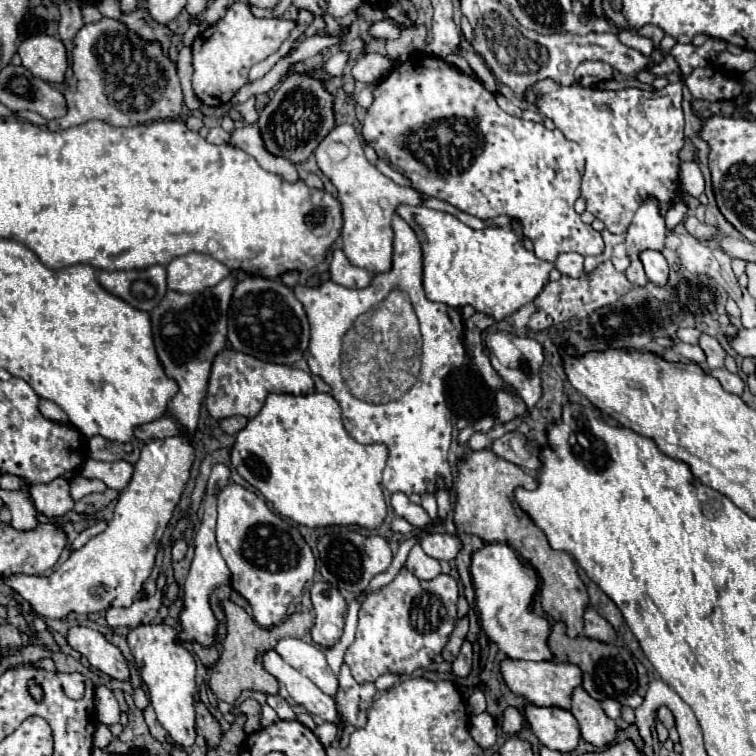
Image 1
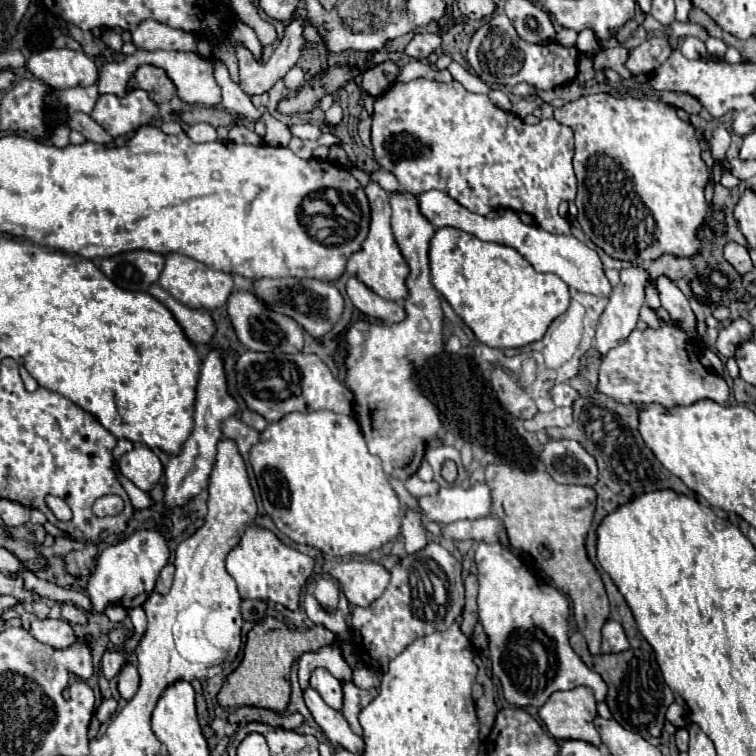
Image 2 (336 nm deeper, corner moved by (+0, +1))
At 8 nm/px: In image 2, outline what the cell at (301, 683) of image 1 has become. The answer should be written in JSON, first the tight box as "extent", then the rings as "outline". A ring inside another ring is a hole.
{"extent":[304,688,364,754],"outline":[[[314,688],[304,690],[304,702],[306,702],[310,714],[314,716],[316,724],[322,728],[322,732],[326,734],[326,738],[332,744],[340,744],[342,748],[346,748],[354,754],[362,752],[364,740],[350,730],[350,726],[346,724],[346,718],[342,716],[342,712],[330,708]]]}

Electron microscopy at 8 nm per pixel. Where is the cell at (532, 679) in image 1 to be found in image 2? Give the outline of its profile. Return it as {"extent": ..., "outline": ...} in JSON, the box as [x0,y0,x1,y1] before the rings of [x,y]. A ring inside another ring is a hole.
{"extent":[538,686,600,746],"outline":[[[576,686],[572,690],[560,690],[560,692],[554,692],[546,704],[542,704],[538,708],[538,714],[542,718],[542,722],[546,724],[548,732],[556,738],[556,740],[568,740],[568,738],[574,738],[574,740],[586,740],[590,744],[596,744],[600,746],[600,736],[594,728],[594,718],[598,716],[596,712],[596,700],[594,700],[594,694],[590,688],[586,686]]]}

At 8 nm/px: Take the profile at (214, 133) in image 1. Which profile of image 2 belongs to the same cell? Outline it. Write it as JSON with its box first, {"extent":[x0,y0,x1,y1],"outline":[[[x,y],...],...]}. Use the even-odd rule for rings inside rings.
{"extent":[186,124,218,142],"outline":[[[192,124],[186,134],[194,140],[194,142],[214,142],[218,140],[218,134],[216,134],[216,128],[210,126],[210,124]]]}

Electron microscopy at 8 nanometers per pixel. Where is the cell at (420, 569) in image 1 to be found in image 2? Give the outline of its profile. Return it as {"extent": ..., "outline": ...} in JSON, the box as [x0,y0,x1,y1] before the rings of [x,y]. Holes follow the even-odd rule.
{"extent":[402,510,428,554],"outline":[[[408,510],[402,518],[402,536],[404,536],[404,548],[408,554],[420,552],[428,540],[426,540],[426,528],[420,522],[420,514]]]}

